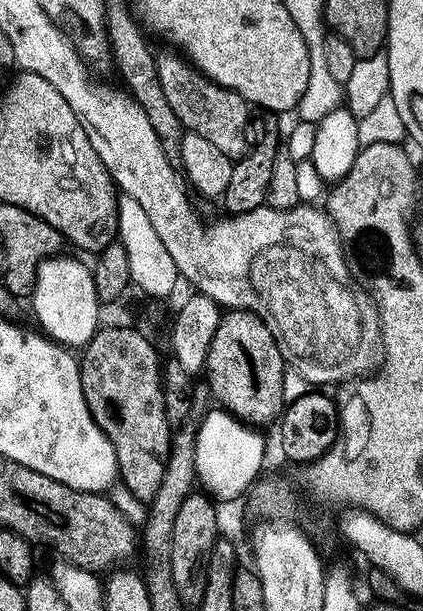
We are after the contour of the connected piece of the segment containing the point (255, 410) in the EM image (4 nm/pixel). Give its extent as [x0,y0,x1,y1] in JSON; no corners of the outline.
[205,309,285,423]

